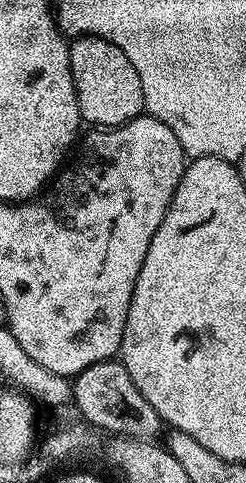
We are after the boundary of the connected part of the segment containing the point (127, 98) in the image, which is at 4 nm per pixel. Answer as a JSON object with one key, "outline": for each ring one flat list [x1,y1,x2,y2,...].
{"outline":[[79,35,69,41,72,78,76,86,78,114,90,126,99,129,119,128,120,125,143,115,146,103,140,74,128,62,124,50,99,36]]}

